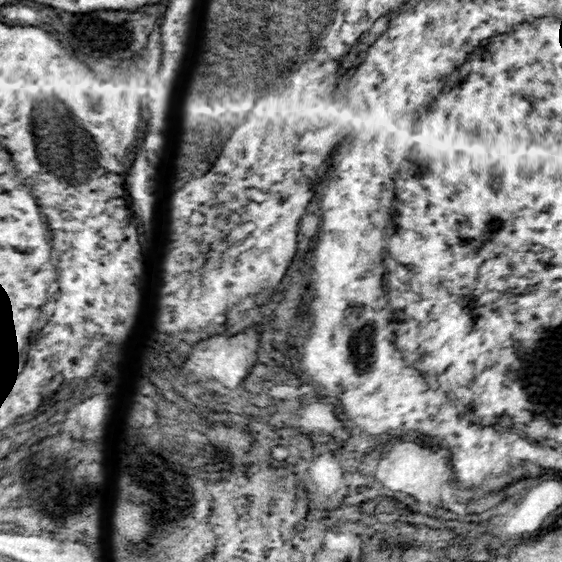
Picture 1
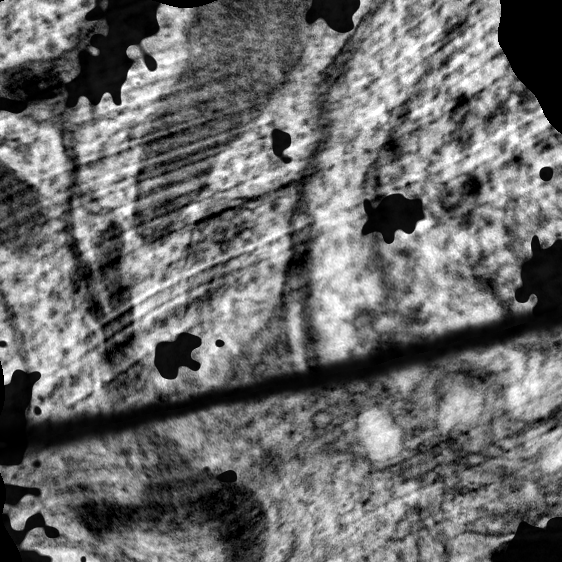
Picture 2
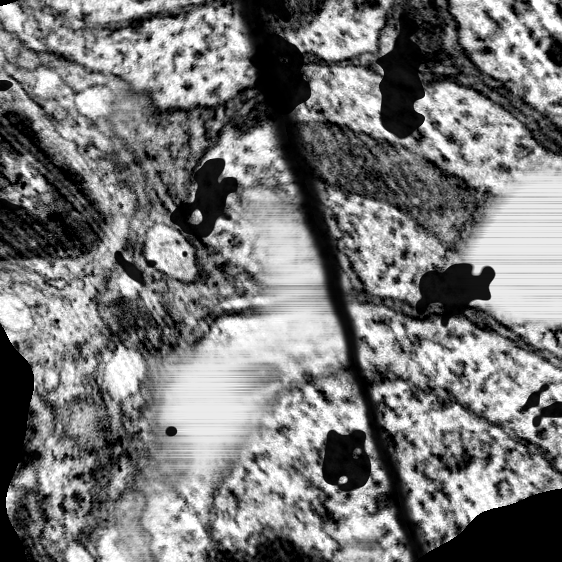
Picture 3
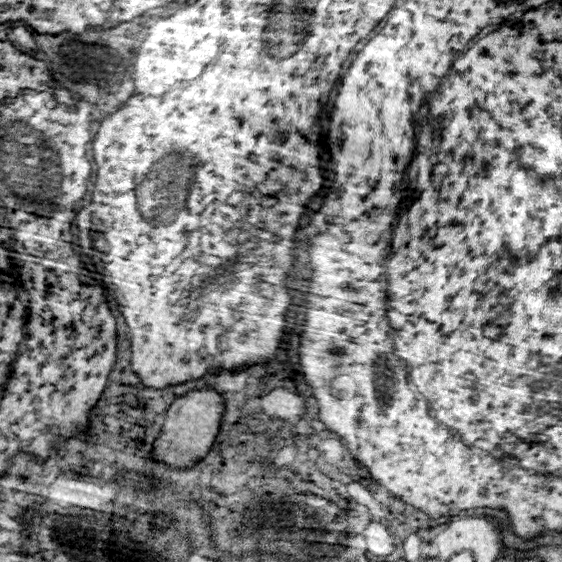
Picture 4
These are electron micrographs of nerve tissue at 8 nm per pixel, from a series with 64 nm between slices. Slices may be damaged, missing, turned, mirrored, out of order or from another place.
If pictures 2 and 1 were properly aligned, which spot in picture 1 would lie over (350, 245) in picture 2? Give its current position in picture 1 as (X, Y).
(357, 251)

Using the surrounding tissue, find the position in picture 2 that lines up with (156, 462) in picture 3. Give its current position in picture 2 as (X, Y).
(465, 410)

